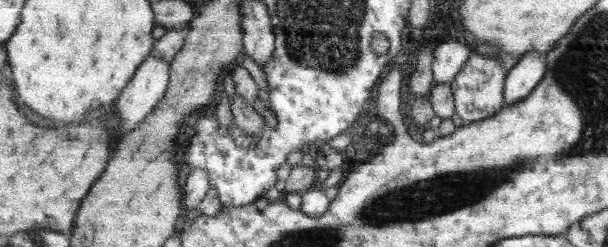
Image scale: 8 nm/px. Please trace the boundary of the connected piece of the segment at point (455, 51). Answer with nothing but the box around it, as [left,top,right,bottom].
[431,39,469,83]

